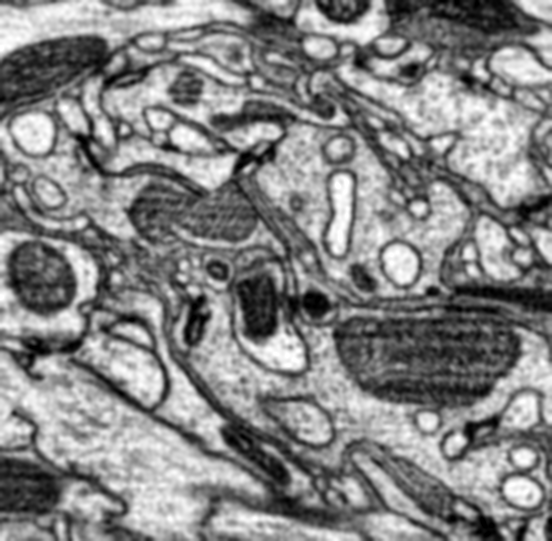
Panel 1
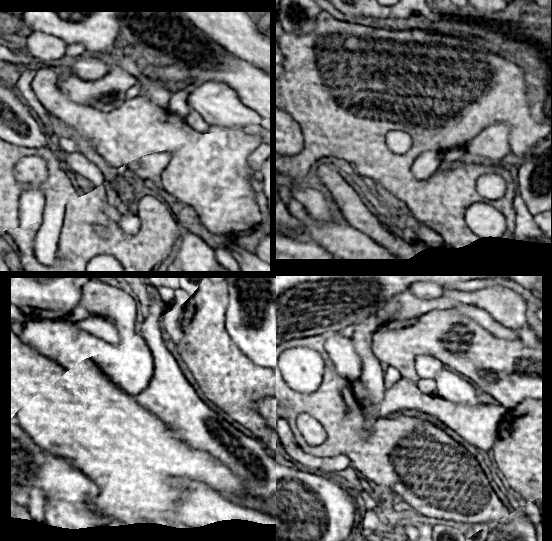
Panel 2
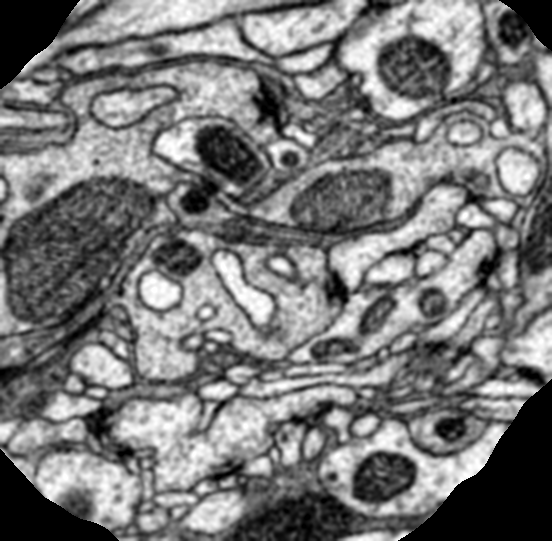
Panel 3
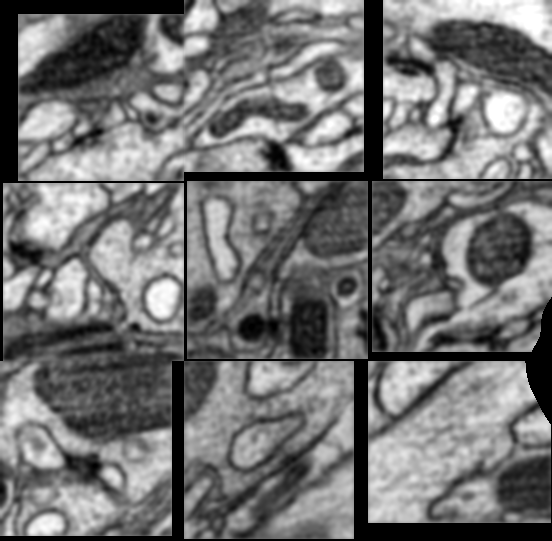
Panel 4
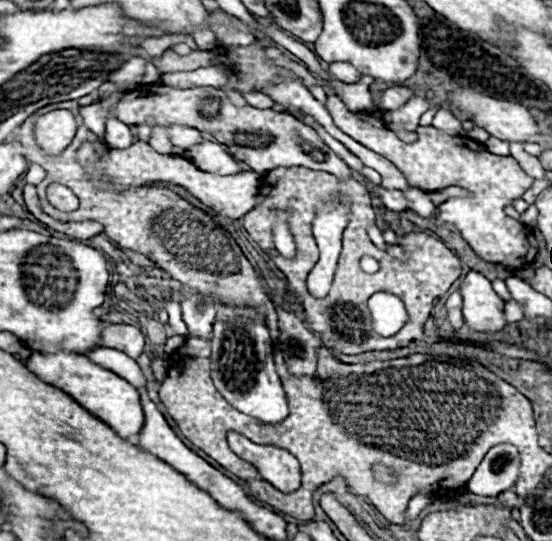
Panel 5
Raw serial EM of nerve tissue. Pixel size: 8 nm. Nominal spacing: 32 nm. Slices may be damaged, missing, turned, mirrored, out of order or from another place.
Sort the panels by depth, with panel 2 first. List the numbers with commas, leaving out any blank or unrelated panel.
2, 1, 4, 3, 5

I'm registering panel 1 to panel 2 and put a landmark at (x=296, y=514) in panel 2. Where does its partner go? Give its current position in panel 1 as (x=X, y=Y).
(x=41, y=278)

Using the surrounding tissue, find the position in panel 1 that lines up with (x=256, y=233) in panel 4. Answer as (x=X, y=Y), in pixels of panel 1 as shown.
(x=303, y=209)

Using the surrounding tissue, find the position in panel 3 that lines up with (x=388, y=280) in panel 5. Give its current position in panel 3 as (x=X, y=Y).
(x=181, y=316)

